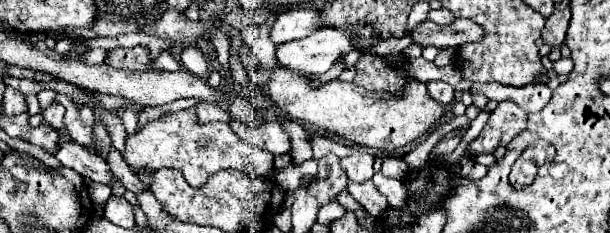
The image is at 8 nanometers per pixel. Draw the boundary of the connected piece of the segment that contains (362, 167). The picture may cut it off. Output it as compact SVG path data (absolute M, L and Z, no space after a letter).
M356 149L352 155L340 159L344 173L352 181L368 181L374 175L374 157L366 149Z

